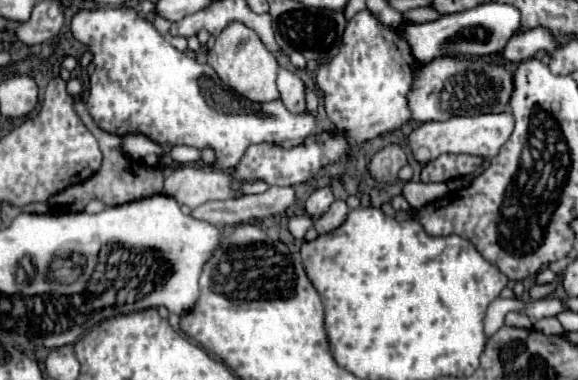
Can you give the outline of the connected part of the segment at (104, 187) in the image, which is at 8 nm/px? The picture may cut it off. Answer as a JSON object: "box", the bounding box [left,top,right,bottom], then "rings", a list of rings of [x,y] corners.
{"box":[52,102,164,214],"rings":[[[76,102],[76,112],[80,116],[80,120],[86,124],[86,128],[96,136],[96,140],[100,142],[100,150],[104,154],[104,162],[102,162],[102,168],[92,176],[88,178],[86,182],[82,184],[76,184],[76,186],[70,186],[62,192],[58,192],[54,198],[52,198],[52,210],[56,210],[58,214],[66,214],[66,212],[82,212],[84,206],[90,202],[90,200],[102,200],[106,206],[120,206],[120,204],[126,204],[126,202],[134,202],[134,200],[140,200],[140,198],[148,198],[148,196],[154,196],[154,194],[160,194],[162,192],[162,184],[164,184],[164,174],[160,168],[150,168],[142,162],[136,162],[132,158],[128,158],[122,150],[122,138],[120,136],[114,136],[114,134],[108,134],[104,132],[102,128],[96,126],[96,122],[90,118],[84,102]]]}

